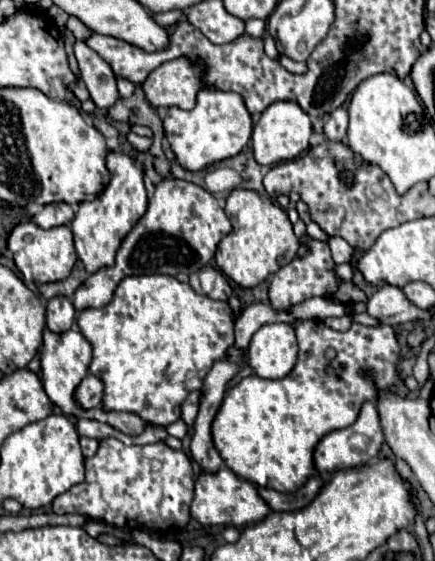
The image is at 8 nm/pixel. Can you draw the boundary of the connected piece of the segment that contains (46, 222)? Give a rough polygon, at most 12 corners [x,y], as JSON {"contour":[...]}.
{"contour":[[60,202],[32,216],[40,228],[70,224],[74,210]]}

